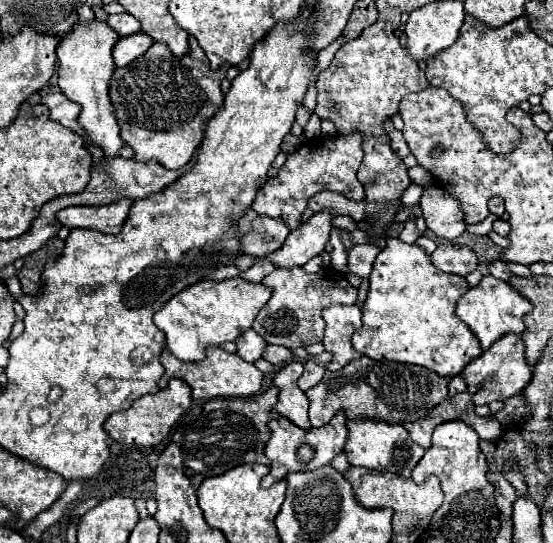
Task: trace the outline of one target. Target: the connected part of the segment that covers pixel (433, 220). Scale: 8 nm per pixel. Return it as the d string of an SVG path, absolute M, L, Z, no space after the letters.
M425 187L419 205L423 211L423 219L427 221L427 227L445 241L457 239L467 229L459 201L455 201L451 193L443 191L443 187Z

